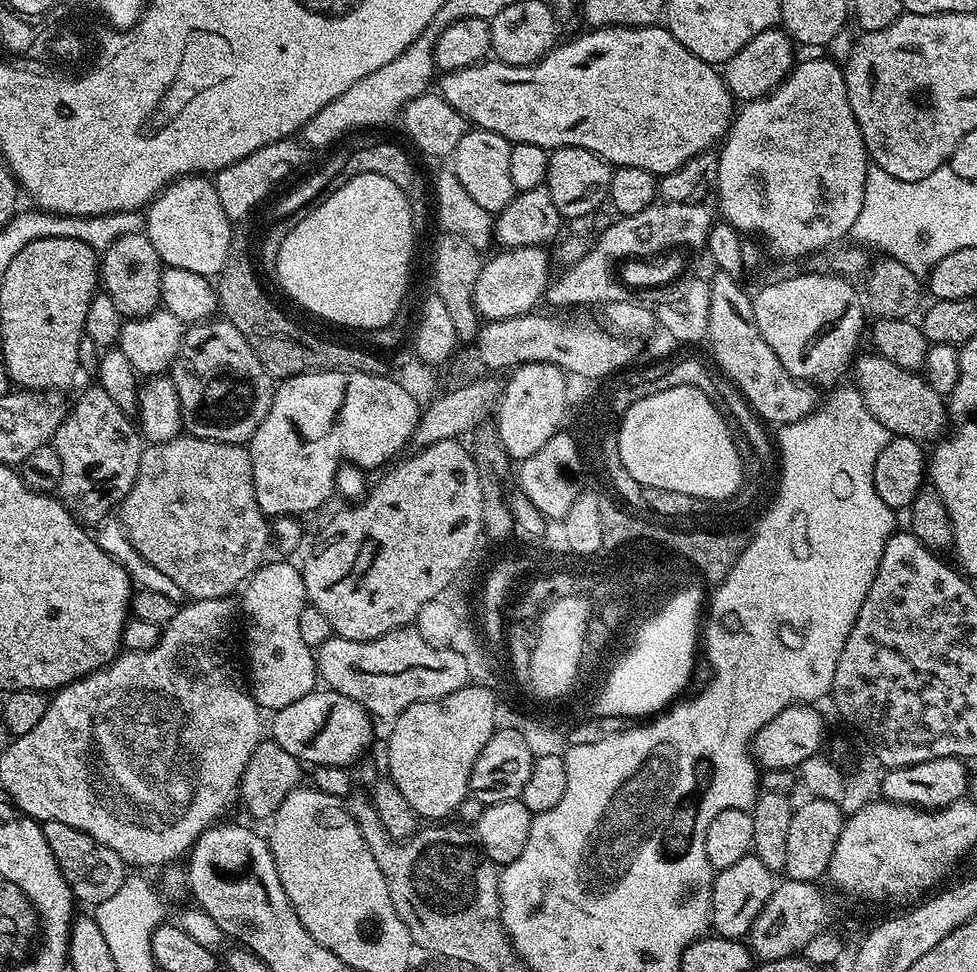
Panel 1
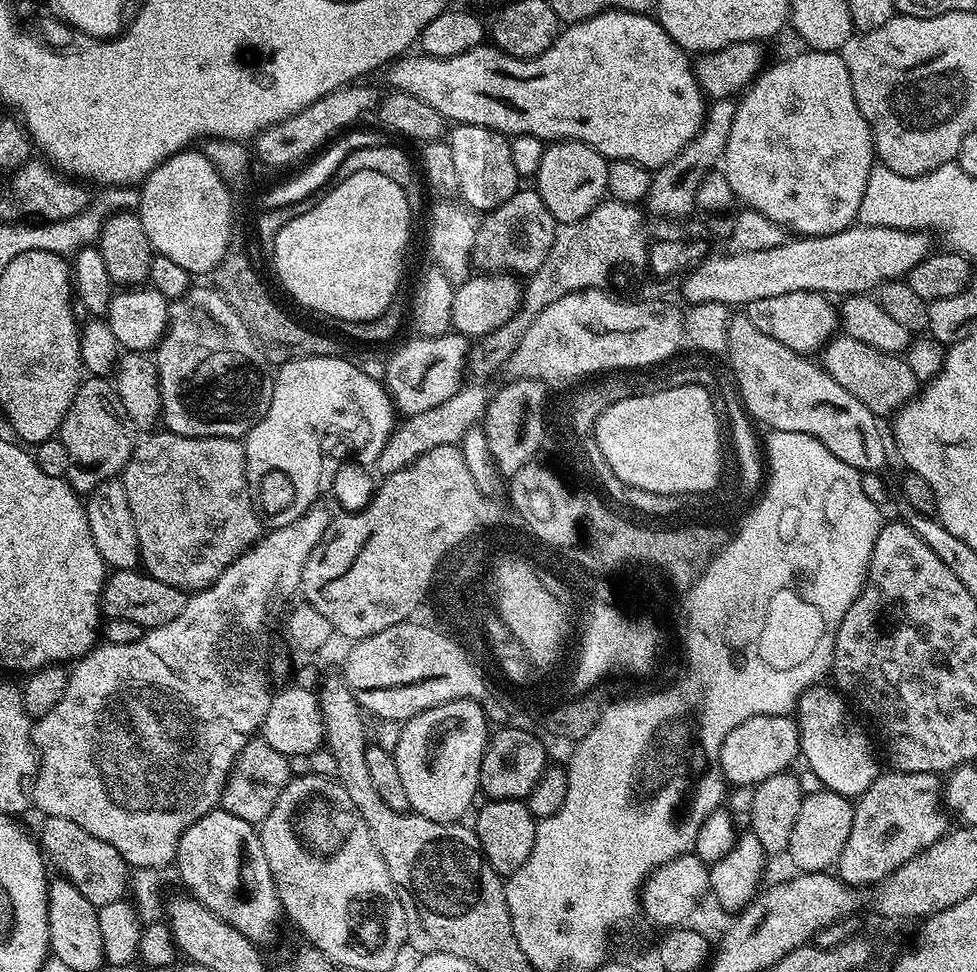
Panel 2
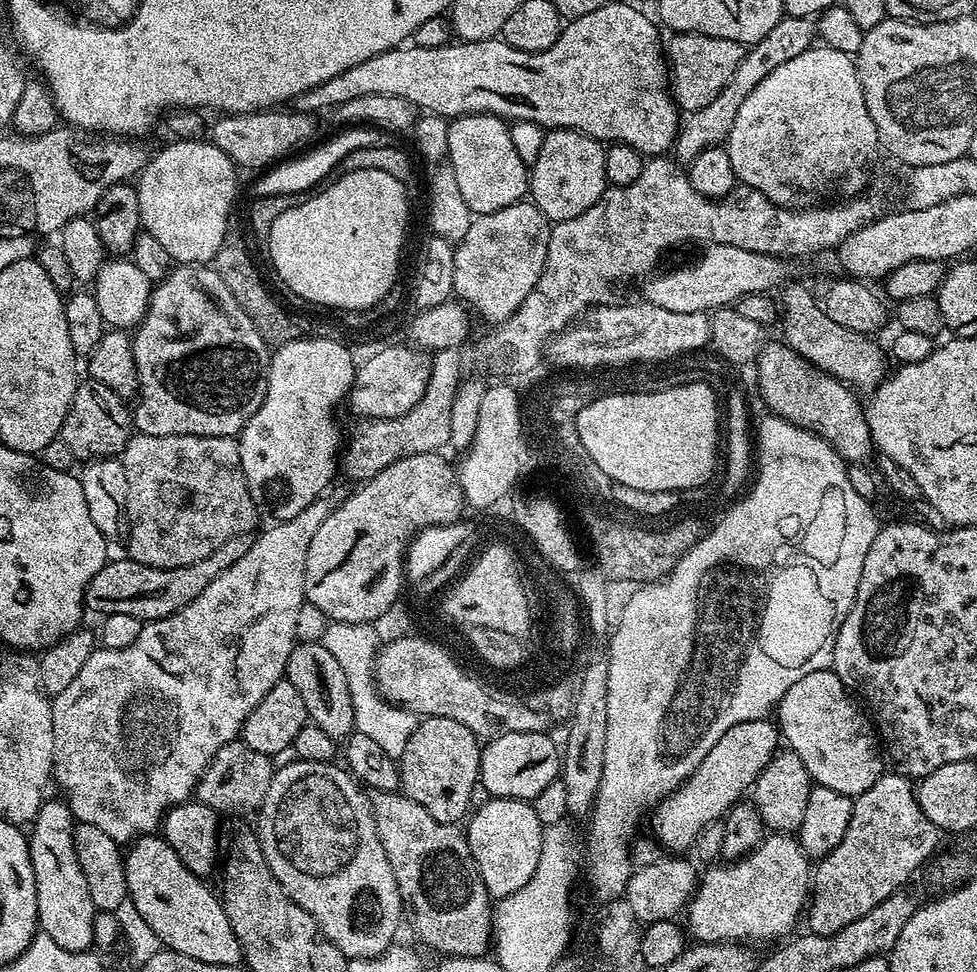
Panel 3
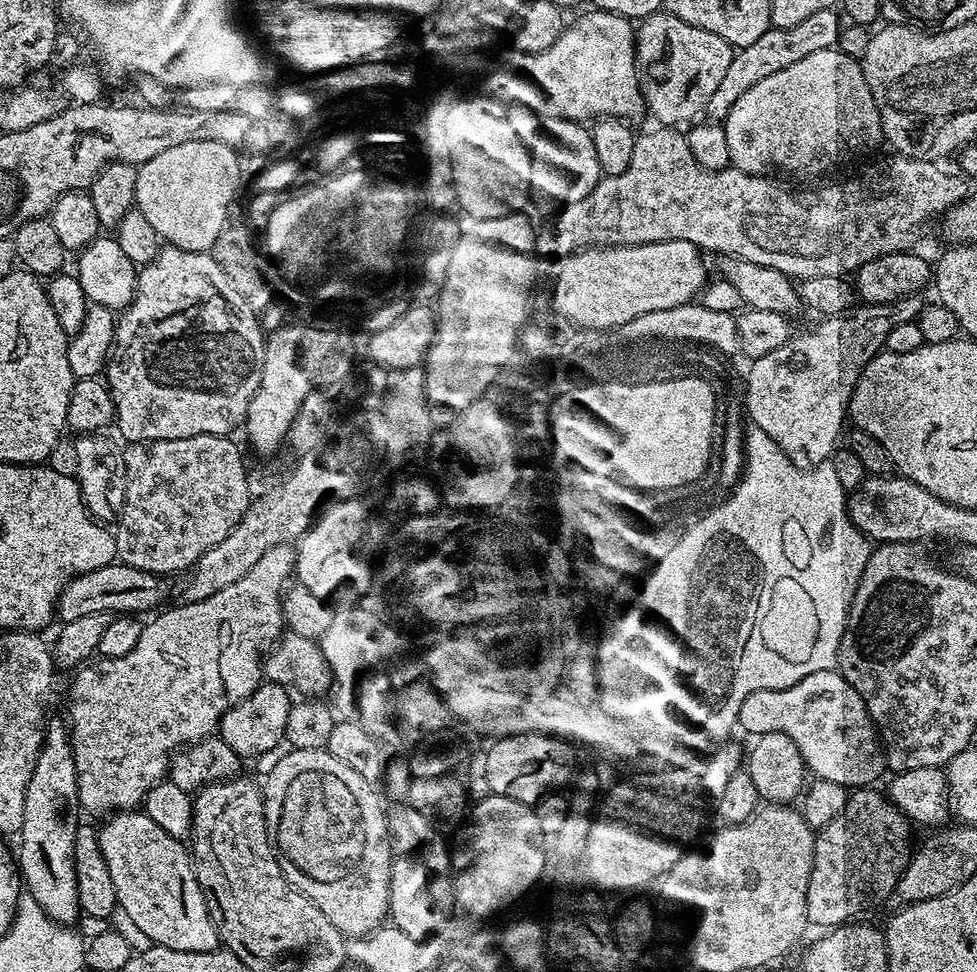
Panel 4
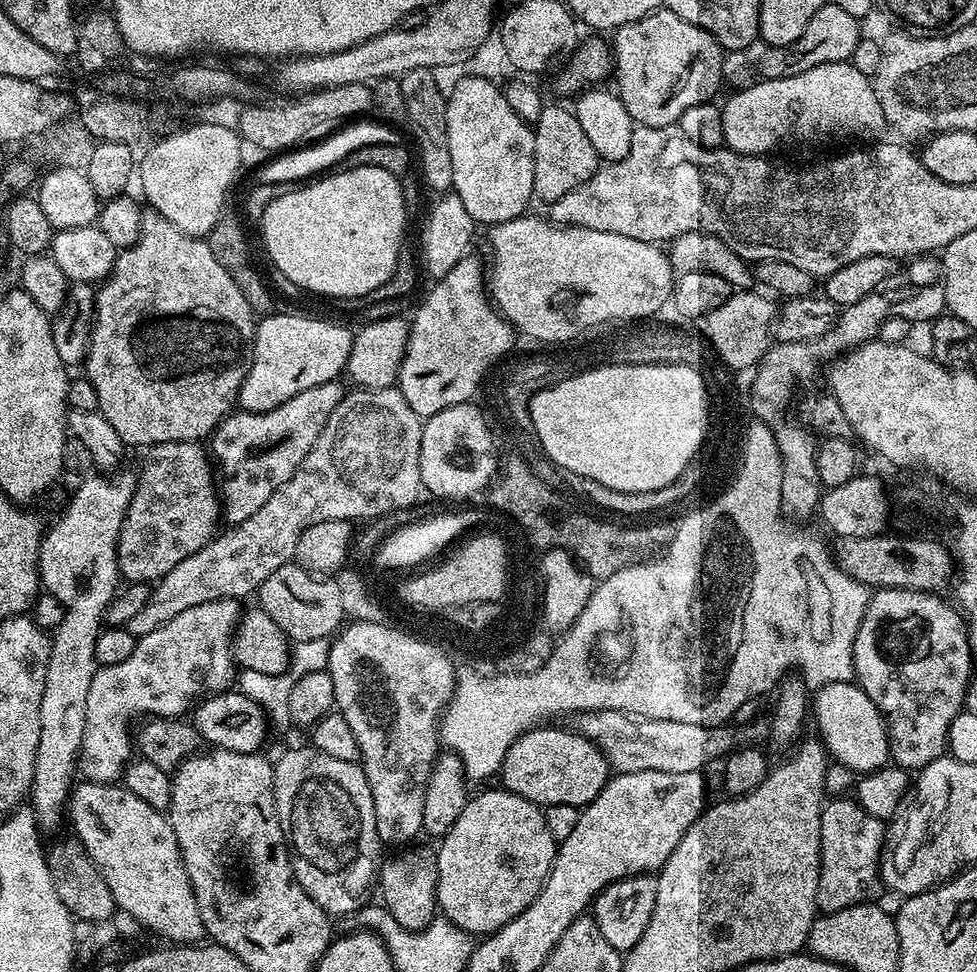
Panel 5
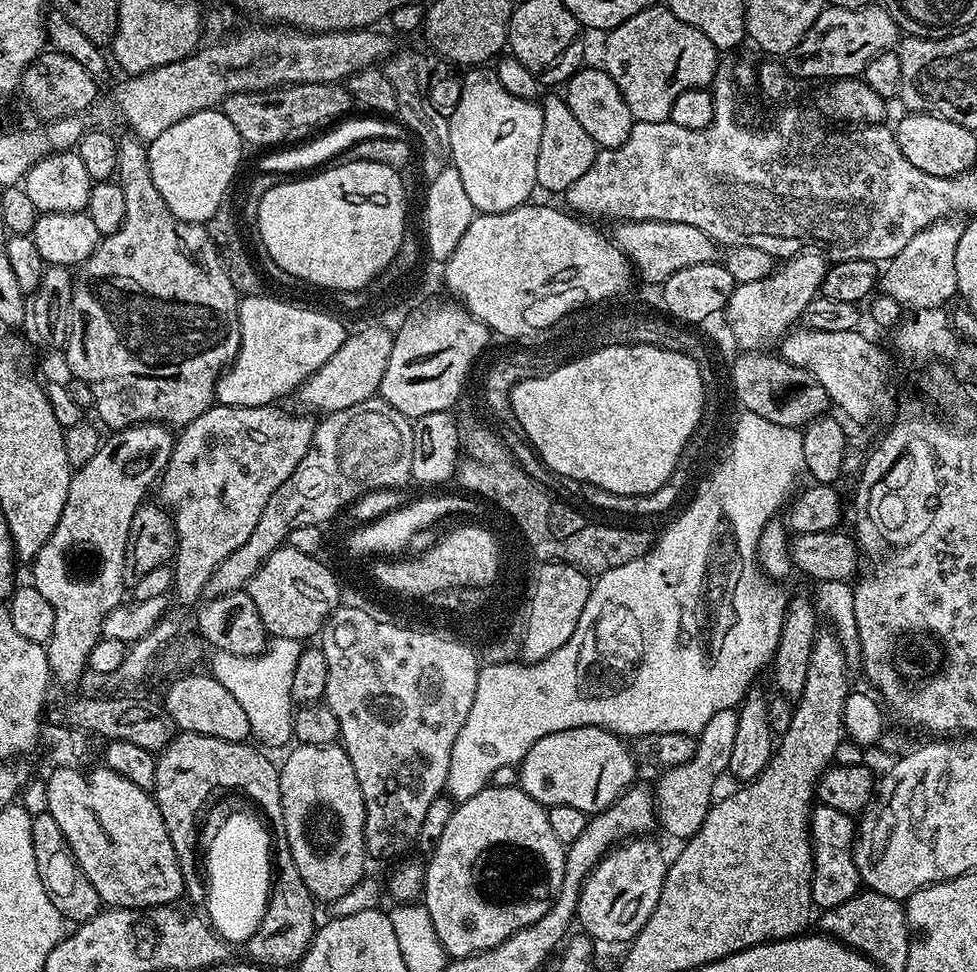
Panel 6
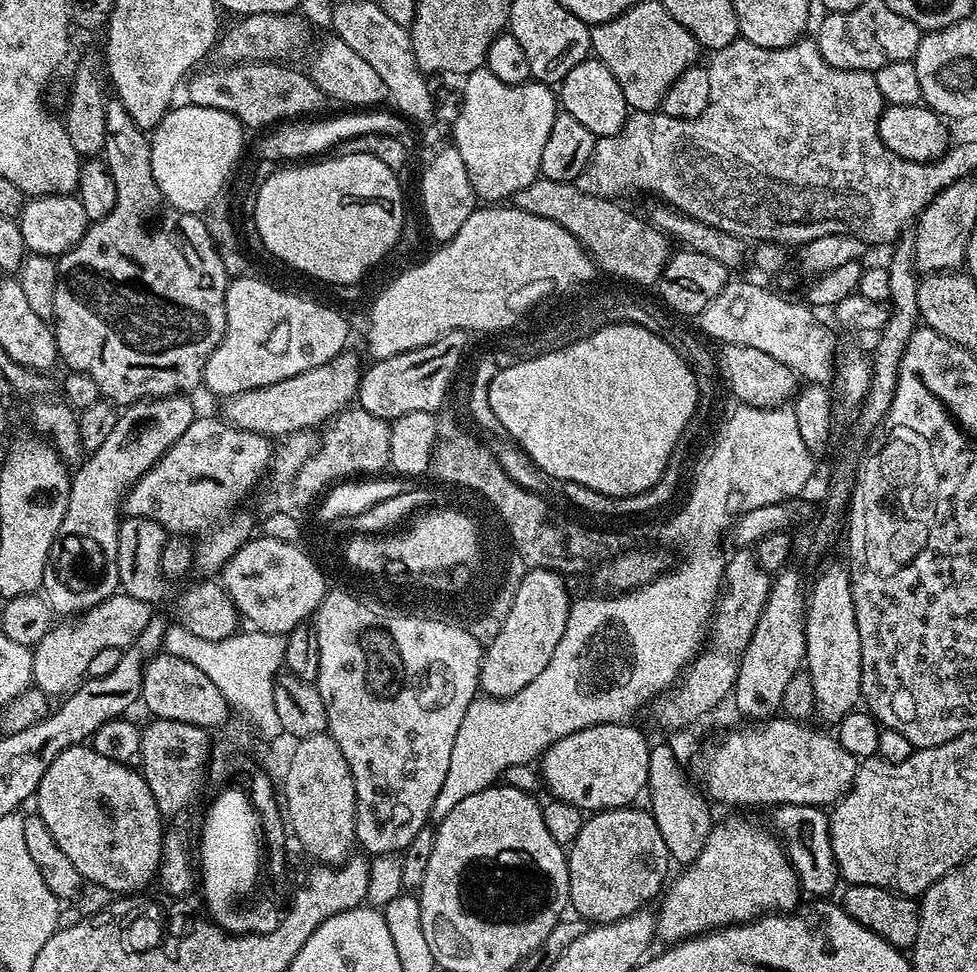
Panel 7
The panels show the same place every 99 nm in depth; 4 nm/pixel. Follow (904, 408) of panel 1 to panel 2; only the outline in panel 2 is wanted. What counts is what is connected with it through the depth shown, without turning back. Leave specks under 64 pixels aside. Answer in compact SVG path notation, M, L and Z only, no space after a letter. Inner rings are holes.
M837 334L824 345L823 356L822 367L830 374L830 378L850 390L850 394L854 394L854 398L858 398L858 402L862 402L862 406L870 409L877 418L891 417L918 395L916 375L914 370L910 370L903 355L874 350L874 346L858 342L858 338Z

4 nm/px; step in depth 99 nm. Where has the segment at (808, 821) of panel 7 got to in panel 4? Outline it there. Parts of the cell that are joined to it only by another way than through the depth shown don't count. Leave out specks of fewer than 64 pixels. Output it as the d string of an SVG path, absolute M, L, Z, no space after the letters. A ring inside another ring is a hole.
M872 786L857 787L849 795L846 810L838 814L834 822L830 822L825 828L816 832L810 886L806 890L806 914L809 925L817 924L817 929L837 928L839 924L855 921L863 917L860 916L863 912L878 907L887 896L889 899L895 893L898 878L904 873L904 868L913 855L913 825L883 791L880 793L875 790L876 788Z

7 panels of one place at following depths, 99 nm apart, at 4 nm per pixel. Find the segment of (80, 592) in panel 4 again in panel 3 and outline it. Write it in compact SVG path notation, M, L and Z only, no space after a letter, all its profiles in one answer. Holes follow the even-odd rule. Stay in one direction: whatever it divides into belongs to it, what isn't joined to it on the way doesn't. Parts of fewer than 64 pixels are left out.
M255 531L234 534L230 542L222 542L214 554L194 562L190 566L178 566L177 568L155 568L146 566L142 562L131 558L124 560L109 559L108 563L90 578L90 586L86 586L84 606L89 613L100 612L101 617L110 614L130 614L134 618L143 620L161 620L170 618L182 606L190 606L214 578L218 578L225 570L230 570L234 562L239 562L245 554L254 547L257 533Z

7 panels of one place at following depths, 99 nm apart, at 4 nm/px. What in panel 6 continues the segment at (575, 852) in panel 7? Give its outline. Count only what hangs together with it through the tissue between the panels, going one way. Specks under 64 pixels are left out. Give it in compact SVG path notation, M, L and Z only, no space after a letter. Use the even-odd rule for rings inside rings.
M629 838L611 849L593 866L588 877L580 887L580 896L576 899L576 920L581 924L583 935L593 941L601 940L604 944L627 945L633 941L639 931L646 926L647 920L662 898L662 886L668 873L669 861L664 860L664 852L652 838Z

